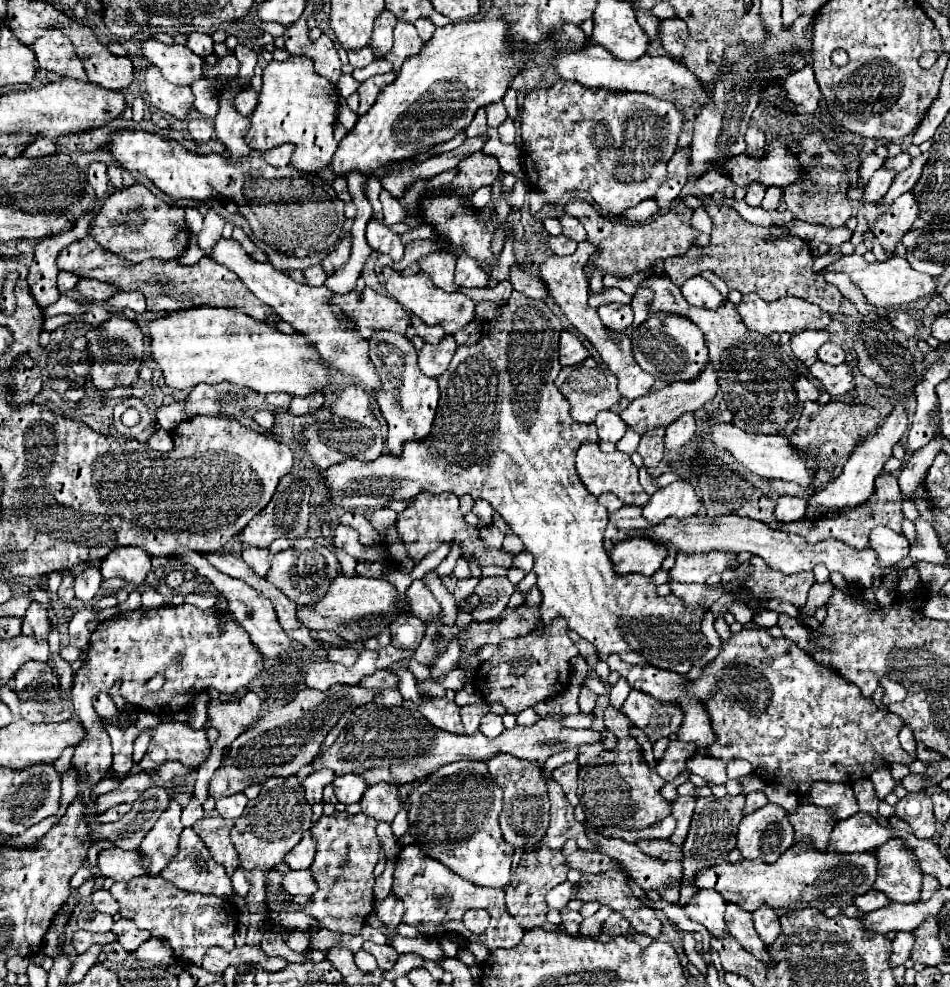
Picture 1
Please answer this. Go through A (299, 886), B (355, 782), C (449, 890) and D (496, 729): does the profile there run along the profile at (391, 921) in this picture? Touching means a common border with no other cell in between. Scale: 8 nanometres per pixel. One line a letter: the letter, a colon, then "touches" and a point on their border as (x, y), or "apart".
A: apart
B: apart
C: touches (402, 904)
D: apart

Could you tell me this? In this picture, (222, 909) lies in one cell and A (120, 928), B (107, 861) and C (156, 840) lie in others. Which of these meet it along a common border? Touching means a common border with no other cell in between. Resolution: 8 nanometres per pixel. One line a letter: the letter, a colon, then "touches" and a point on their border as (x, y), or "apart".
A: touches (137, 926)
B: touches (130, 879)
C: touches (152, 875)

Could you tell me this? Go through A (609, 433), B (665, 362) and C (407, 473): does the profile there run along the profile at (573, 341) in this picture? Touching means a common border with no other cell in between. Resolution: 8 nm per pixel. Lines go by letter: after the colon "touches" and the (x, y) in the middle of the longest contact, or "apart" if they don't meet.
A: apart
B: apart
C: touches (559, 348)

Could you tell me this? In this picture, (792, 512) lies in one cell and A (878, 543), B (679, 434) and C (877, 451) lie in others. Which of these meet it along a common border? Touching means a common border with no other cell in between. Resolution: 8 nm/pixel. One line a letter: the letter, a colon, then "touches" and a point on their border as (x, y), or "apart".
A: apart
B: apart
C: touches (806, 507)

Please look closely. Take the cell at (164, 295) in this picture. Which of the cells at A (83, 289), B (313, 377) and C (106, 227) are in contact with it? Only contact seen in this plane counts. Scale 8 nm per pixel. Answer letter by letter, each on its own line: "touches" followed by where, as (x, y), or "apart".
A: touches (103, 280)
B: touches (213, 307)
C: touches (154, 259)

